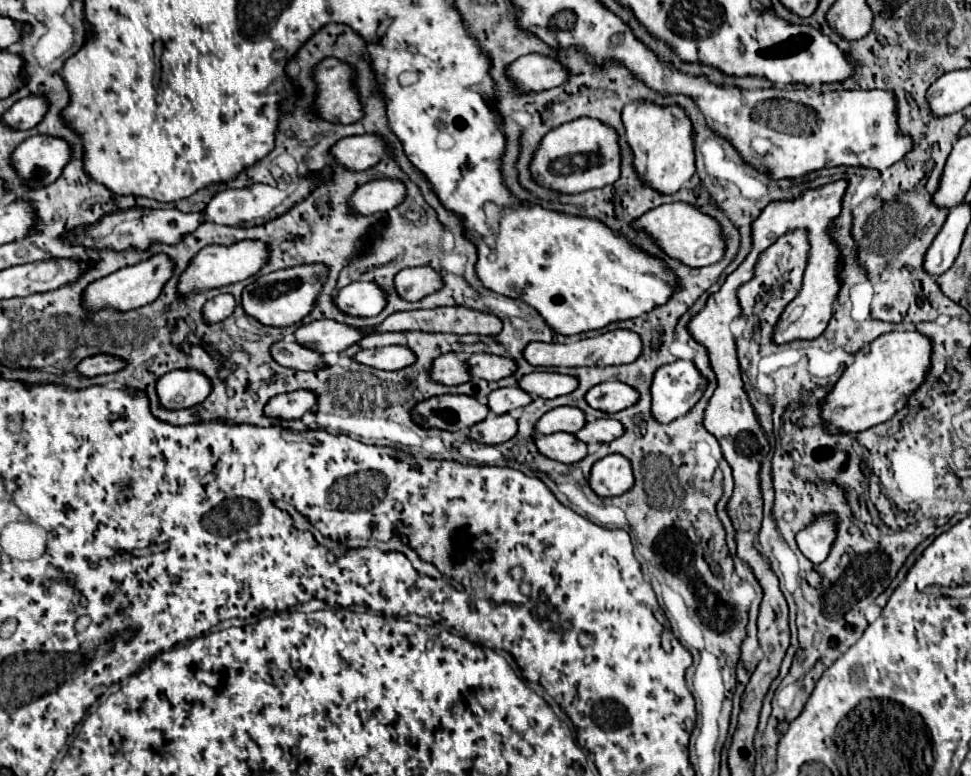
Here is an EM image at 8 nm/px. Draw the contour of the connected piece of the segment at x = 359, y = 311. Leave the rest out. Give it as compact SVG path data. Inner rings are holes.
M349 283L339 289L333 297L333 303L339 311L353 317L375 317L387 303L387 297L375 283Z

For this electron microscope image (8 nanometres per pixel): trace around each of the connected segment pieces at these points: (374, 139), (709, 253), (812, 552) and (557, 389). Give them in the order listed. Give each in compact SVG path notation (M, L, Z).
M357 135L339 139L329 153L333 159L349 171L365 171L379 163L381 155L387 153L385 143L377 135Z
M687 203L659 205L637 217L631 225L635 231L645 231L647 235L651 235L651 239L659 245L663 253L667 253L671 259L681 261L687 267L705 267L717 263L725 251L725 241L721 237L719 223Z
M821 515L811 527L805 527L795 537L801 553L811 563L823 563L823 559L827 559L833 539L835 539L835 517L833 515Z
M535 371L535 373L523 375L517 381L517 387L521 387L531 397L537 395L543 399L555 399L555 397L571 393L577 387L577 379L571 375L561 375L561 373Z

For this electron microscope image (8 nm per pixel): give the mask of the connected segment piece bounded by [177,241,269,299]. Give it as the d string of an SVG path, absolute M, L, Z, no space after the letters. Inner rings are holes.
M255 241L235 243L231 247L215 247L215 245L203 247L191 259L187 269L181 273L179 283L177 283L177 297L185 299L203 289L219 289L219 287L225 287L225 285L231 285L237 281L245 281L247 277L255 275L267 263L267 257L269 257L267 247L263 247L263 243L255 243Z

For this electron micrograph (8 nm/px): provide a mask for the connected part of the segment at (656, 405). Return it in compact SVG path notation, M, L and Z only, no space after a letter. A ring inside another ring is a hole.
M673 361L655 371L651 383L651 413L657 423L683 417L703 395L707 381L693 361Z

